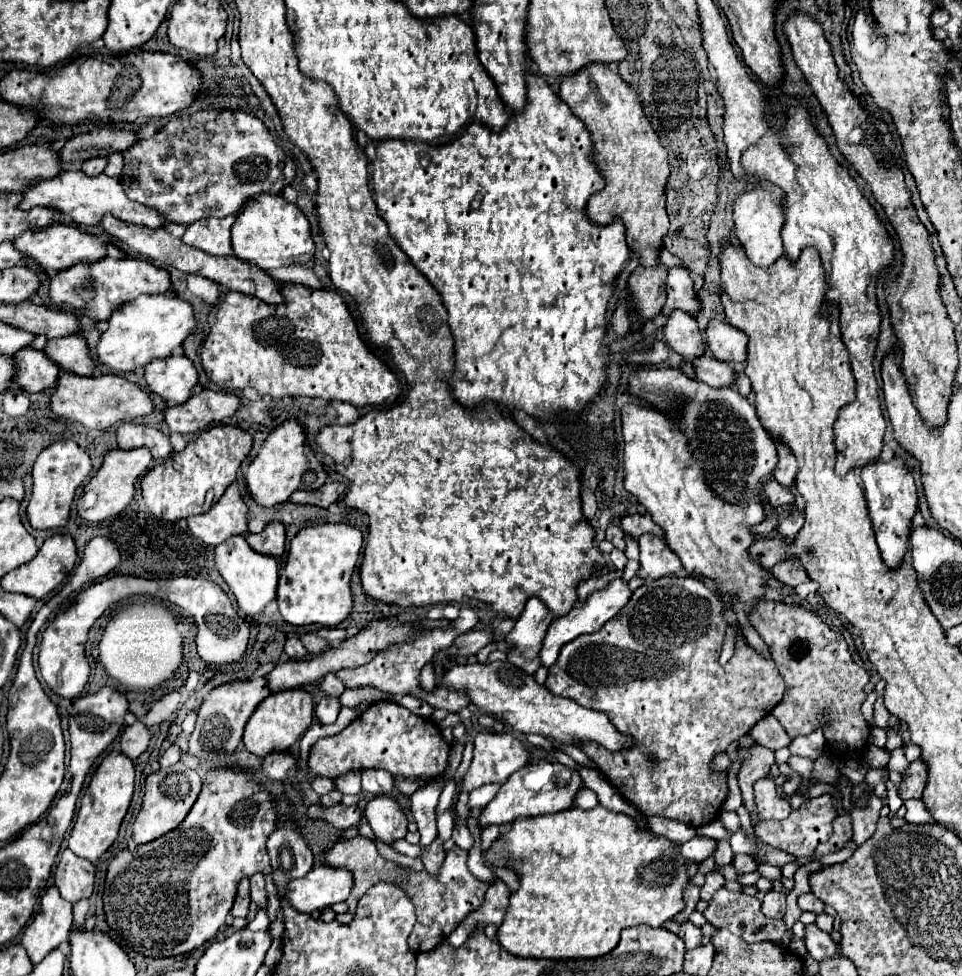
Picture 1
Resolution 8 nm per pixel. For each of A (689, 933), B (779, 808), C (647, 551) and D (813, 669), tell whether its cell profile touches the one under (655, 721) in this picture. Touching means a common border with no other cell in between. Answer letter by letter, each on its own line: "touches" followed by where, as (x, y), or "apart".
A: apart
B: apart
C: touches (661, 577)
D: touches (783, 682)

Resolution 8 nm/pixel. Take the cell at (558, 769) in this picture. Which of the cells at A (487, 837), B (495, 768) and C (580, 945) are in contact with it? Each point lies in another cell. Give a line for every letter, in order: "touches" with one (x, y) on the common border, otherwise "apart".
A: touches (490, 824)
B: touches (514, 772)
C: touches (541, 814)

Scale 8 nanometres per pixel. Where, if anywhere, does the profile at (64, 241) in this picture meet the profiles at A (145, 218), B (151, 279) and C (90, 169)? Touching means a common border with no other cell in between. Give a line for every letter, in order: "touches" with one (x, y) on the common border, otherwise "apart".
A: touches (75, 224)
B: touches (76, 264)
C: apart

